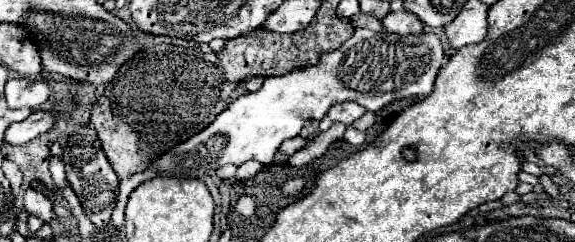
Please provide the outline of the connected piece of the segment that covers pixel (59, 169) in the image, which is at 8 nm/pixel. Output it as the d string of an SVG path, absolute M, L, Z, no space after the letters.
M49 157L49 170L58 190L68 184L65 175L65 165L61 158Z

